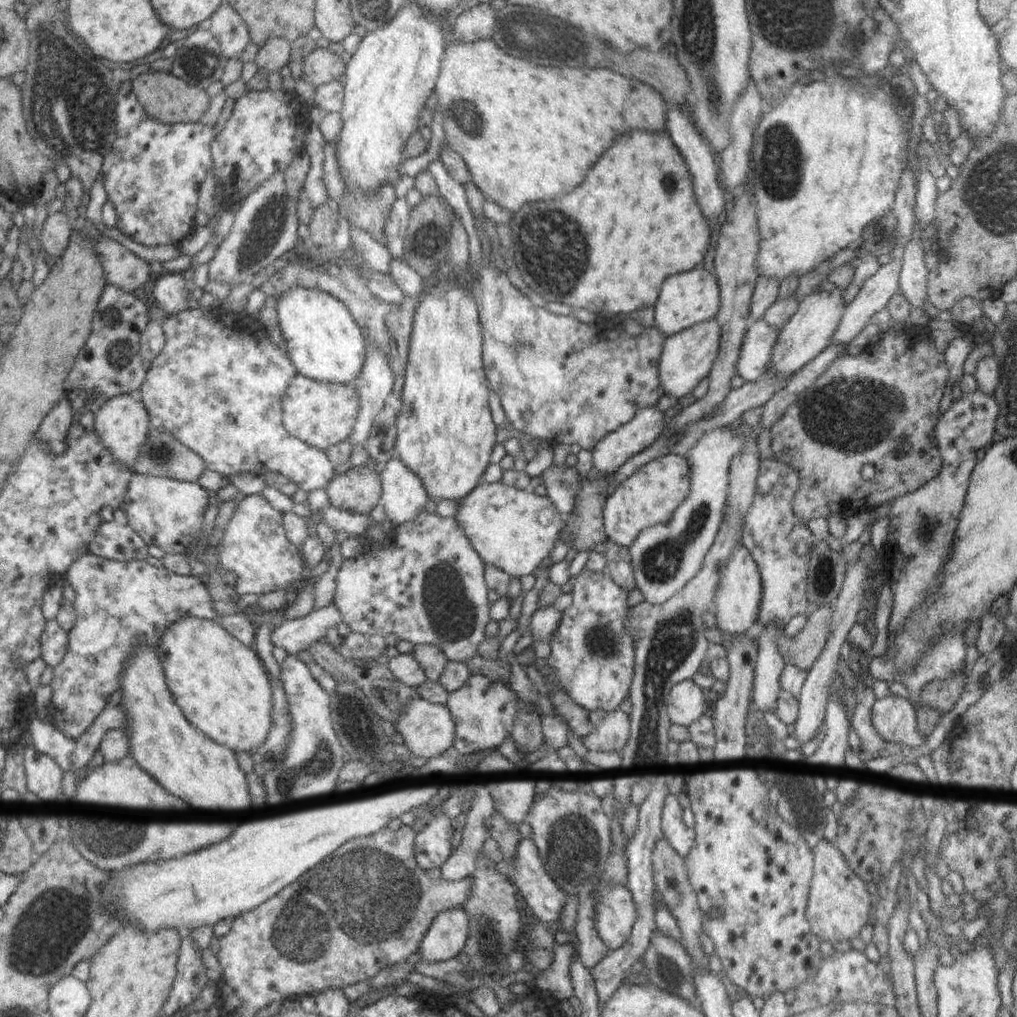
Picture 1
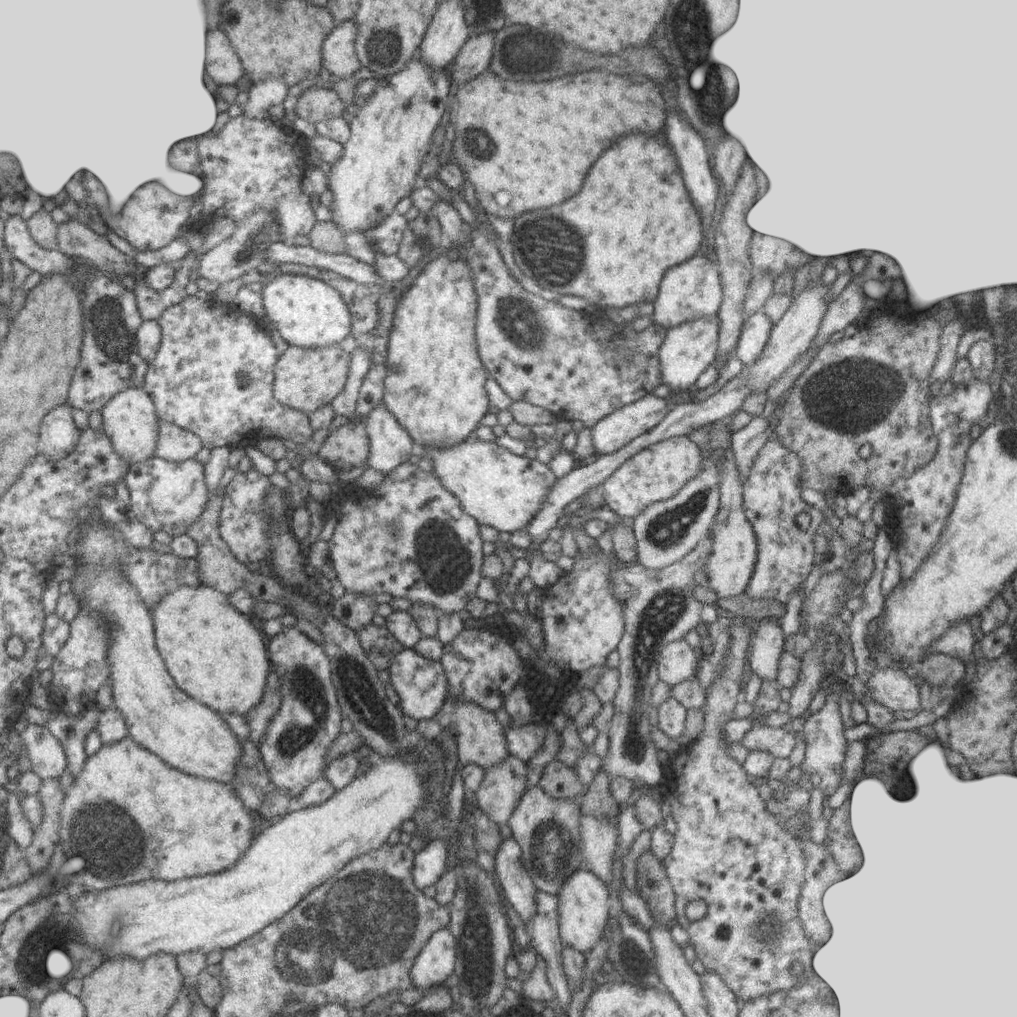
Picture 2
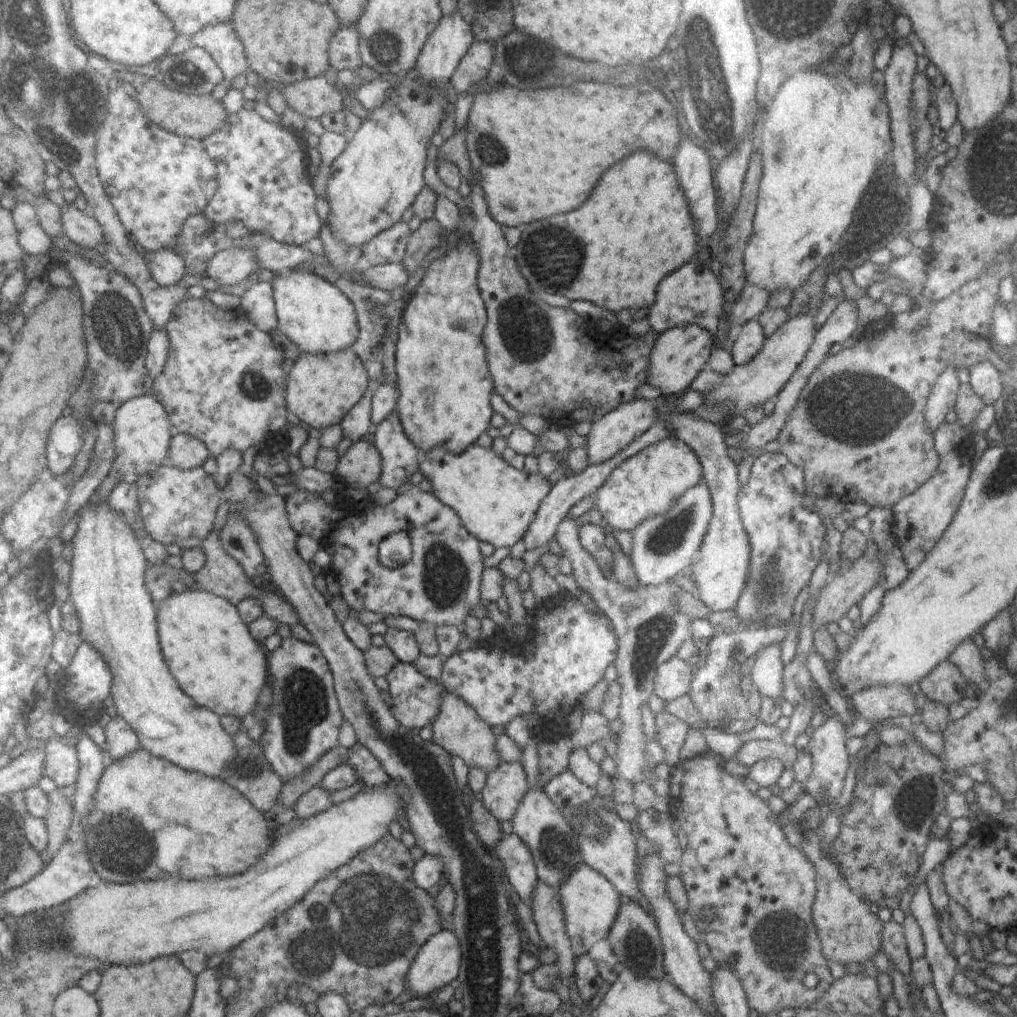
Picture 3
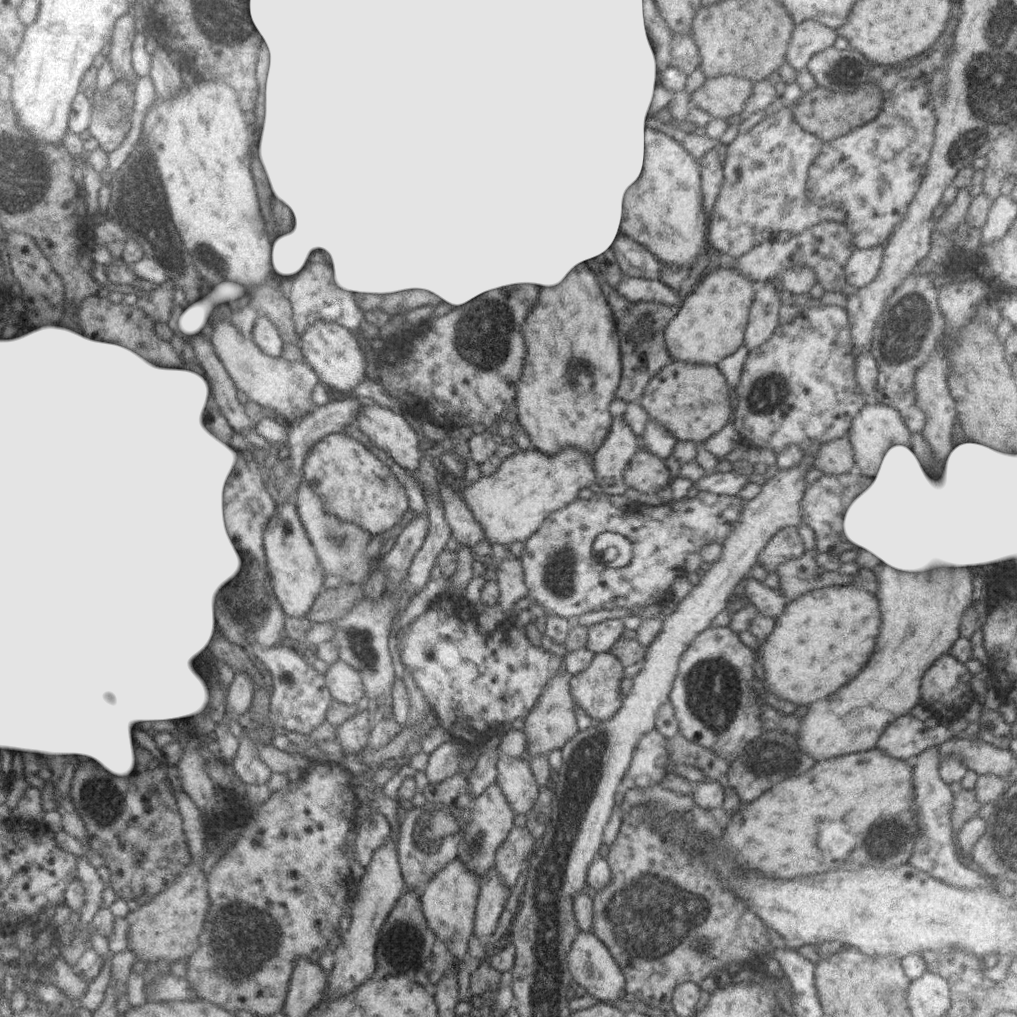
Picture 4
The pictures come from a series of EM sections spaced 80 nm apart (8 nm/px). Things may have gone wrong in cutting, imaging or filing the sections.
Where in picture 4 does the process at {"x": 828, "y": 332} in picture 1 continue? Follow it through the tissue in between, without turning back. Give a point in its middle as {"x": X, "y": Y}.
{"x": 282, "y": 388}

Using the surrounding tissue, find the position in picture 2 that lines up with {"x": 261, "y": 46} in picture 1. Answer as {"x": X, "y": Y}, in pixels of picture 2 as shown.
{"x": 257, "y": 76}

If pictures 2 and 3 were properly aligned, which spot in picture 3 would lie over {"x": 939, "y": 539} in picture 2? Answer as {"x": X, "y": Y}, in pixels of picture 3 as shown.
{"x": 944, "y": 548}

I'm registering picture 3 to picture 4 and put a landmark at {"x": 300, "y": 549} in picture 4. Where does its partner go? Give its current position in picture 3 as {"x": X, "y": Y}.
{"x": 706, "y": 547}

